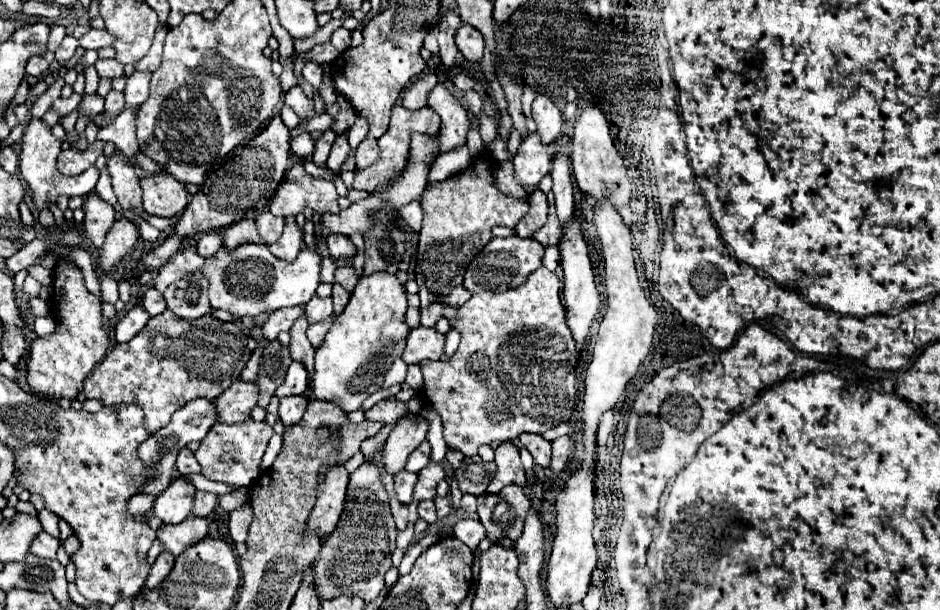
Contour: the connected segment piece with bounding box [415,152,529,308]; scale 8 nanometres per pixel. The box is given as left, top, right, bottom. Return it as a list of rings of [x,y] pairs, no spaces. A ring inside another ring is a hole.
[[[483,152],[467,170],[453,174],[443,182],[429,184],[429,188],[423,192],[421,206],[425,210],[425,218],[419,232],[419,252],[415,268],[421,308],[427,308],[431,302],[435,302],[435,296],[449,294],[451,286],[455,288],[463,284],[463,272],[467,270],[467,264],[491,240],[493,226],[515,228],[515,224],[527,214],[527,202],[499,192],[493,178],[493,168],[495,162],[491,154]]]

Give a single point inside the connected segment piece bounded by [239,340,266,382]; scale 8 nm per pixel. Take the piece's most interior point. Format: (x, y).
(250, 371)

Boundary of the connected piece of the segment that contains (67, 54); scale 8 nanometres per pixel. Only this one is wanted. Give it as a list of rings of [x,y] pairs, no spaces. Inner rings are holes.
[[[65,36],[65,40],[61,42],[61,46],[59,46],[57,52],[55,52],[57,62],[65,62],[65,60],[69,60],[71,56],[75,56],[77,46],[79,46],[79,42],[77,42],[73,36]]]

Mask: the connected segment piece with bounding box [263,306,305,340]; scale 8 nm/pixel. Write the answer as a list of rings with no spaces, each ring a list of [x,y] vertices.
[[[295,306],[295,308],[281,308],[269,314],[267,322],[263,324],[263,338],[275,340],[279,332],[289,332],[293,322],[303,316],[305,306]]]

